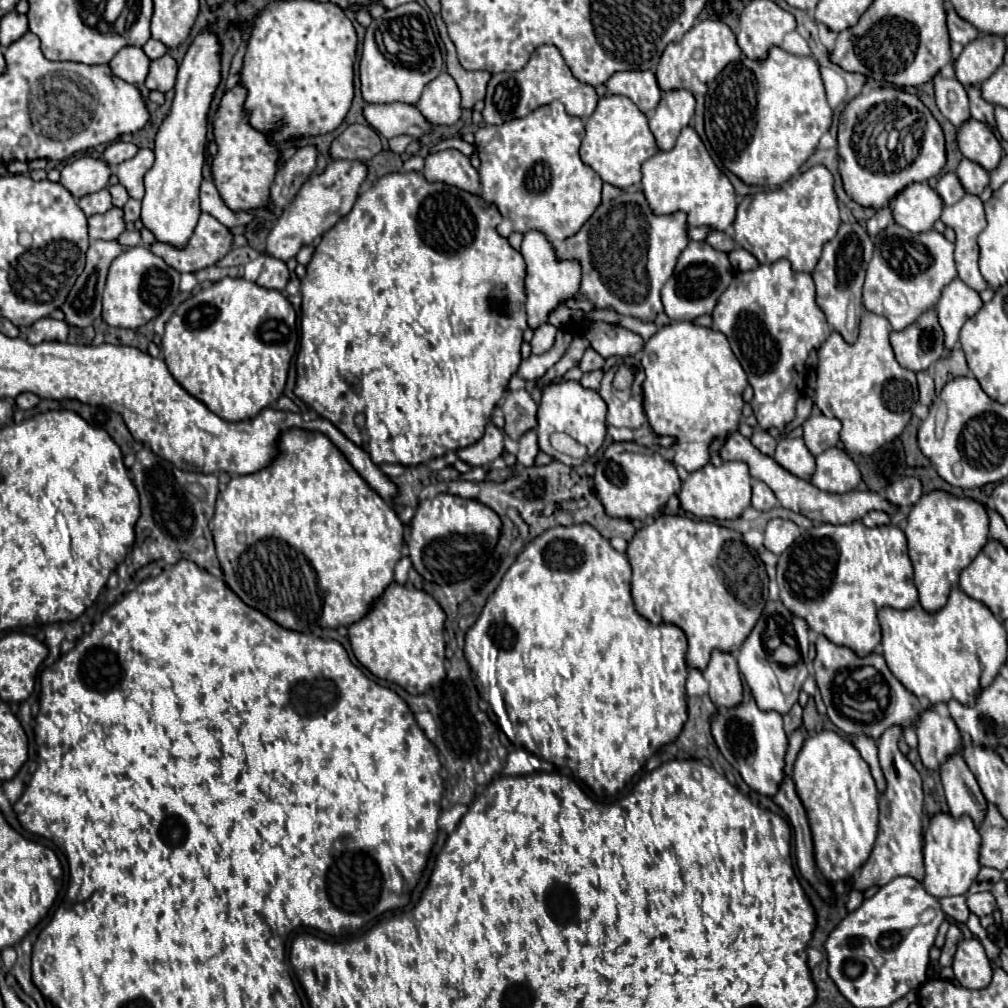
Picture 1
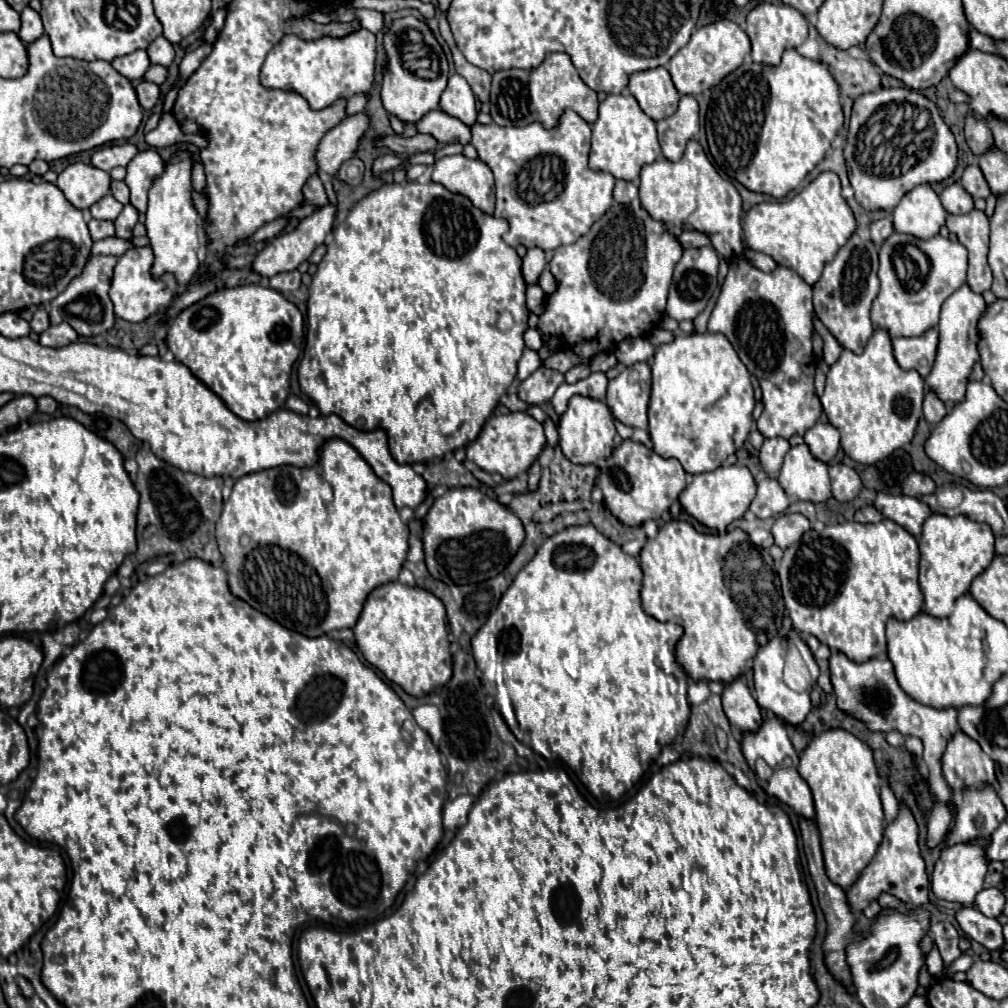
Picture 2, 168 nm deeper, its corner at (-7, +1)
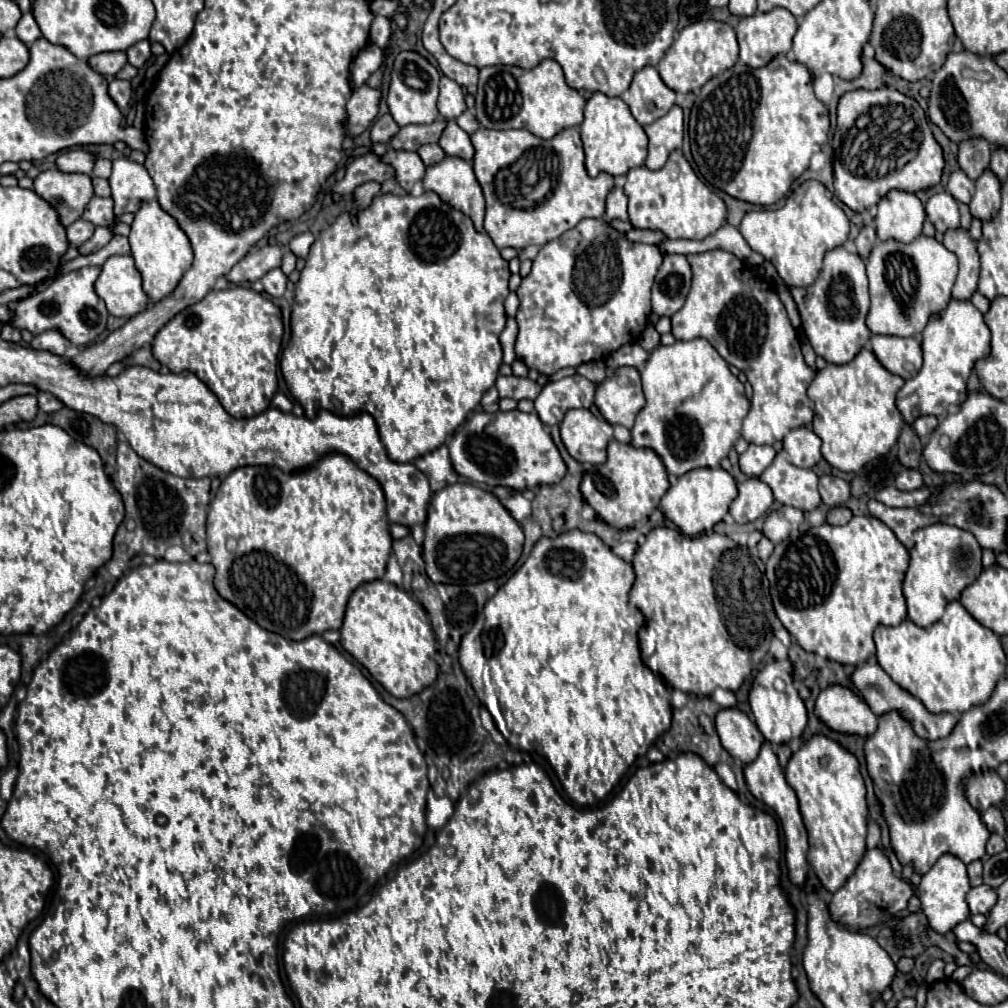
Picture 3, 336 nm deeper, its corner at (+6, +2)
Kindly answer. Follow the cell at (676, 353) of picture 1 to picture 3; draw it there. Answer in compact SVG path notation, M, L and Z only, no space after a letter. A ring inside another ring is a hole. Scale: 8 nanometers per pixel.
M691 339L691 341L675 341L673 345L659 345L657 349L651 351L651 355L649 355L649 359L647 359L647 363L645 363L645 367L643 367L643 371L641 371L641 379L643 379L643 391L645 391L647 403L645 403L645 407L639 411L639 415L637 415L637 419L635 419L635 425L633 425L633 429L631 429L631 437L633 437L631 445L655 449L655 453L663 459L667 471L673 473L673 475L677 475L677 477L683 475L683 473L687 473L687 471L691 471L691 469L697 469L697 467L719 467L719 461L721 461L723 457L727 457L729 449L735 445L735 441L737 441L739 435L741 435L741 421L743 421L743 417L745 417L747 411L749 411L749 401L747 401L747 397L745 397L745 391L743 391L741 381L731 373L729 365L727 365L727 363L723 361L723 357L715 351L715 347L713 347L707 339Z

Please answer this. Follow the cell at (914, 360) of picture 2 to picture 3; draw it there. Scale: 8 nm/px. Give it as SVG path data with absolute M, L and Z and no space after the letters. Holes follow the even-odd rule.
M873 335L871 349L887 371L903 379L911 379L921 369L921 341L917 337Z

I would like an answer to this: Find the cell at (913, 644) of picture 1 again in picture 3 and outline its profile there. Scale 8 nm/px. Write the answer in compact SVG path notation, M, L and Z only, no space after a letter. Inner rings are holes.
M949 601L943 617L929 627L919 627L911 619L905 619L895 627L879 625L873 639L877 645L877 663L931 713L947 711L957 715L985 703L1007 667L999 637L973 619L959 601Z

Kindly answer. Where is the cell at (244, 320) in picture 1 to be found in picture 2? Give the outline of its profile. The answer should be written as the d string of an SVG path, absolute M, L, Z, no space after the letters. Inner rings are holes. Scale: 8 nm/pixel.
M260 284L220 288L182 310L168 326L168 350L242 420L260 420L284 406L292 364L304 348L304 318L280 292Z

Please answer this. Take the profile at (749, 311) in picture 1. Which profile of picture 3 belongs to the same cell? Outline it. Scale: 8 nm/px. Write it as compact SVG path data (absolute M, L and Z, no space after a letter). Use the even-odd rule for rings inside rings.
M723 249L687 255L687 259L693 269L693 285L683 309L679 309L671 317L673 335L675 339L683 341L705 337L729 365L737 367L747 375L747 381L753 387L753 399L751 409L743 419L741 435L755 445L773 445L775 441L781 441L791 429L809 427L813 419L813 401L807 397L807 387L815 373L803 361L797 331L791 327L785 305L779 295L767 285L767 281L755 279L748 265Z

